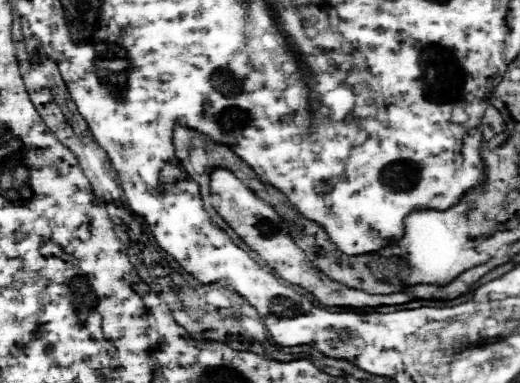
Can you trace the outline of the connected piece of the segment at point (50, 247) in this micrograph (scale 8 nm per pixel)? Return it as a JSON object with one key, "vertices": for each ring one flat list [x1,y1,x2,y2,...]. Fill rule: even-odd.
{"vertices":[[46,242,40,248,40,253,45,257,48,257,50,255,56,255,57,257,62,257,64,261,67,261,67,257,69,256,74,257,74,255,70,255,70,253,66,253,66,251,62,249,62,245,58,245,57,243,54,242]]}

